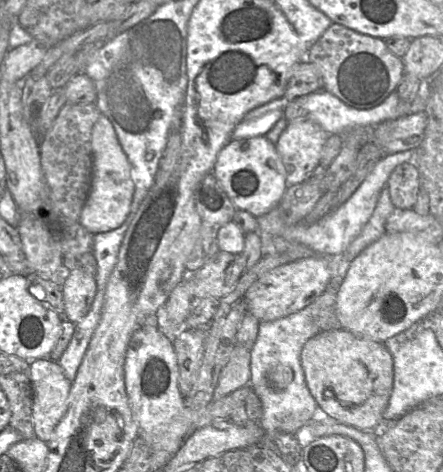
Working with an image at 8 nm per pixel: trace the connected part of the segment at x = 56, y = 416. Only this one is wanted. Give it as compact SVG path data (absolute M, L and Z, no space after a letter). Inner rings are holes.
M49 358L34 360L29 364L35 437L48 442L65 415L72 382L67 379L58 362Z

